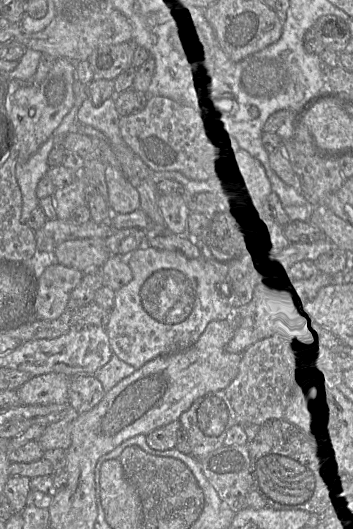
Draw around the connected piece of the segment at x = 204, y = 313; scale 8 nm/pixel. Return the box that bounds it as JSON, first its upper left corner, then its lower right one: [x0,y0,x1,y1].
[106,246,233,369]

